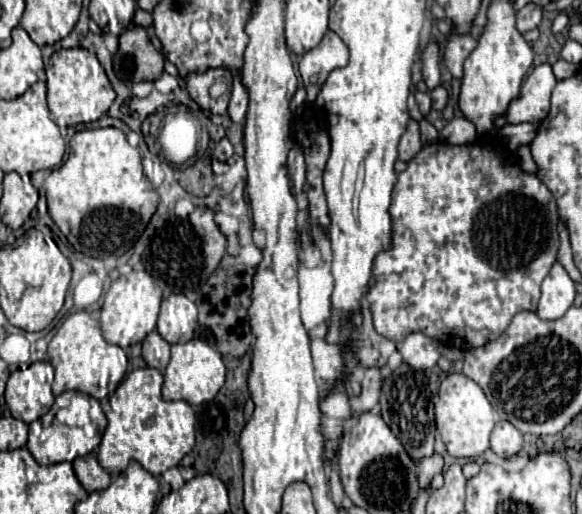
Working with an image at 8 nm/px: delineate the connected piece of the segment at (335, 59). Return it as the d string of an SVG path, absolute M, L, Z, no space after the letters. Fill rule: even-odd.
M326 31L322 41L306 51L298 63L304 89L306 89L306 101L314 103L326 77L332 69L344 67L348 63L348 47L342 43L342 39L334 31Z

